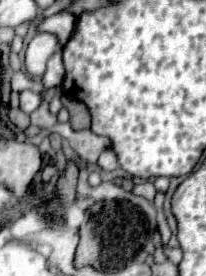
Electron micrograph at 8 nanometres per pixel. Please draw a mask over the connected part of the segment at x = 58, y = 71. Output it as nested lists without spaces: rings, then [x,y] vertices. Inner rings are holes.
[[[60,50],[60,52],[56,52],[56,54],[52,54],[48,62],[52,62],[52,64],[48,66],[48,90],[50,90],[50,88],[54,88],[54,86],[62,84],[62,80],[64,80],[64,64],[62,64],[62,50]]]

